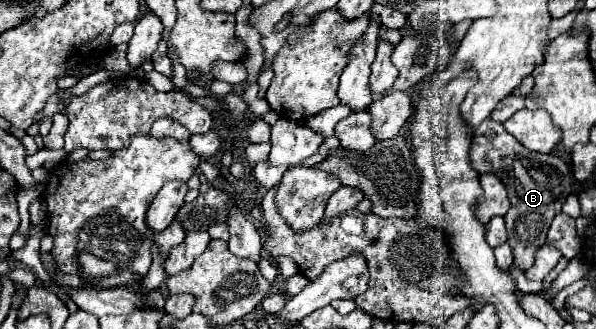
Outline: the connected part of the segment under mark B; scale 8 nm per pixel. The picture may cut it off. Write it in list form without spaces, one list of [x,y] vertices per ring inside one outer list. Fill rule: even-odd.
[[[486,119],[476,129],[470,147],[472,167],[478,173],[494,173],[506,185],[510,195],[510,211],[504,215],[508,227],[508,243],[514,251],[514,263],[520,271],[526,271],[534,263],[536,251],[546,243],[546,233],[552,219],[560,213],[562,203],[572,193],[570,167],[556,155],[530,153],[522,147],[500,123]]]

